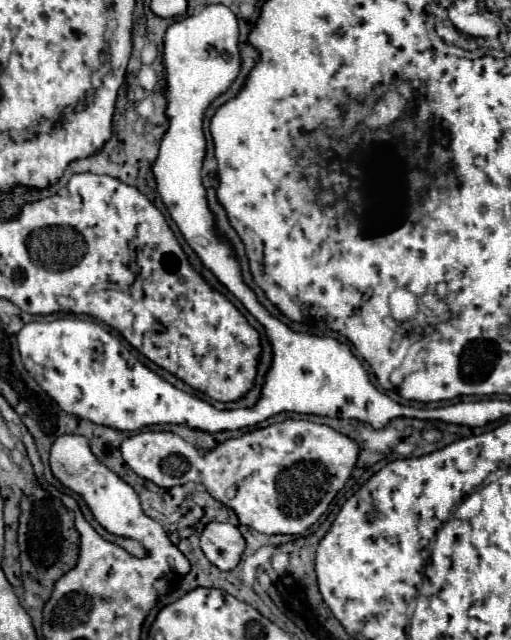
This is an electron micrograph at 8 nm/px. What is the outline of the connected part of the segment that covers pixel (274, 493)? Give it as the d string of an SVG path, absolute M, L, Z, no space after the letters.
M287 419L268 428L218 444L204 456L178 434L138 432L122 446L124 462L160 488L186 482L204 484L210 496L230 506L240 524L262 534L300 534L312 526L346 484L358 458L358 446L348 436L324 424Z

